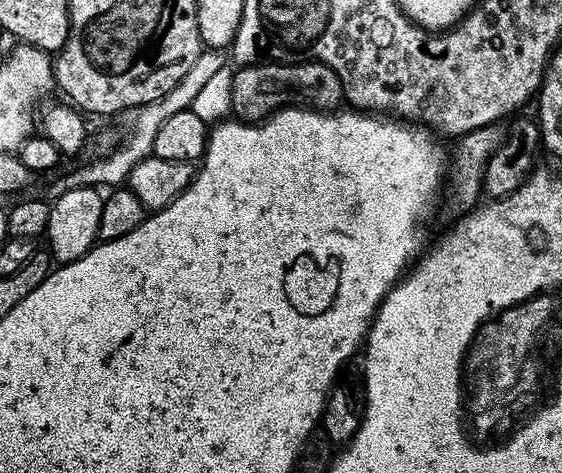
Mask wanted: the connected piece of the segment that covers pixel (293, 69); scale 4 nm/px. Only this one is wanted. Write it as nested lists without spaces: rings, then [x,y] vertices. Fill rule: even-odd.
[[[317,60],[245,64],[236,67],[232,74],[230,115],[239,122],[262,122],[280,111],[281,106],[331,112],[343,103],[341,78],[329,65]]]

